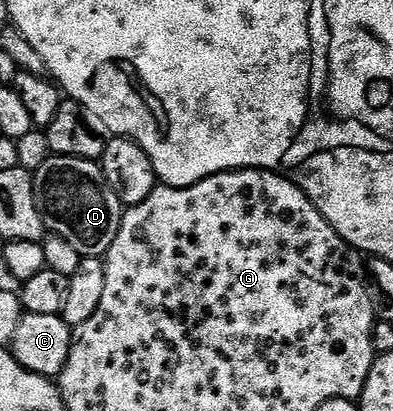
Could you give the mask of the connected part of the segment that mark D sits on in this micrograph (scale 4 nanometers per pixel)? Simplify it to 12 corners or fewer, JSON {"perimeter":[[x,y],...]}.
{"perimeter":[[49,156],[32,178],[49,234],[103,258],[125,206],[103,168]]}

